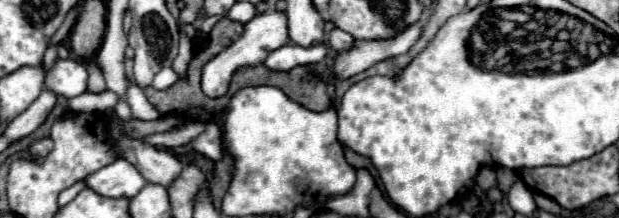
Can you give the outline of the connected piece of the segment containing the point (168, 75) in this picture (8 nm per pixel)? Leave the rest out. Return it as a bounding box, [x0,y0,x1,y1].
[153,67,179,89]

